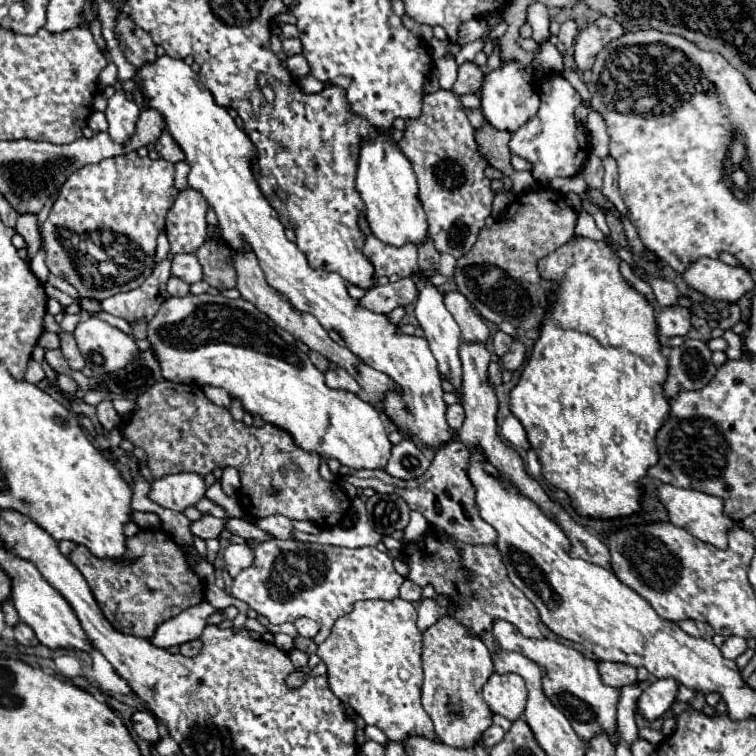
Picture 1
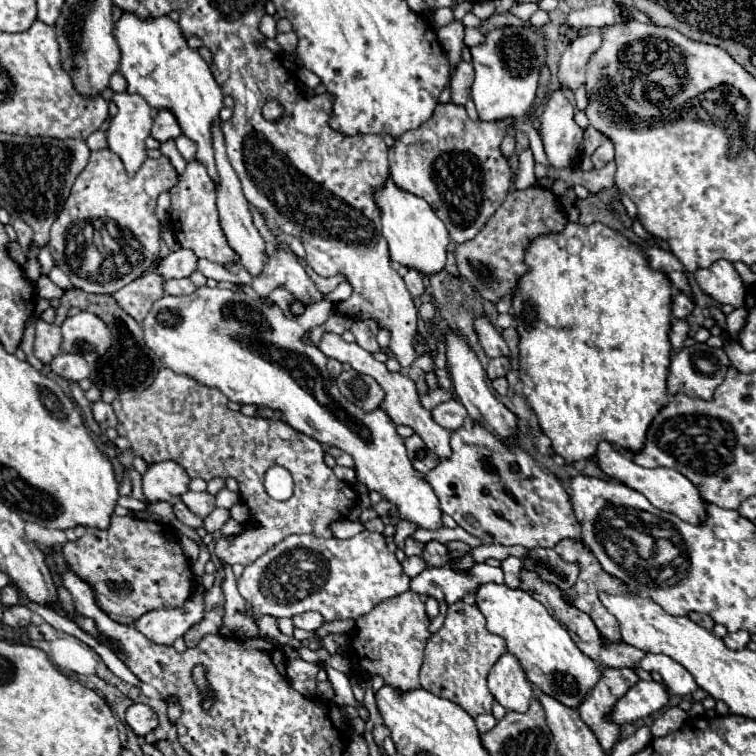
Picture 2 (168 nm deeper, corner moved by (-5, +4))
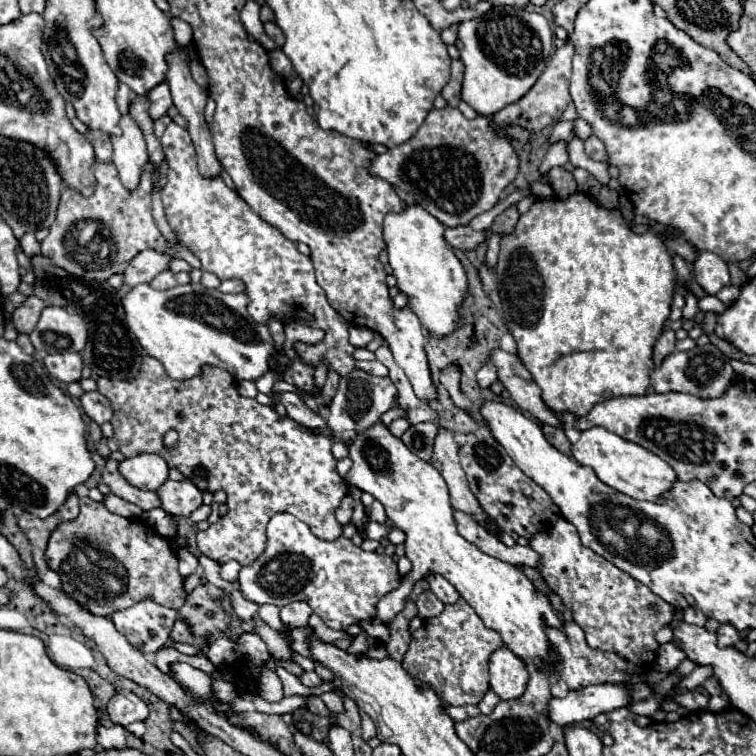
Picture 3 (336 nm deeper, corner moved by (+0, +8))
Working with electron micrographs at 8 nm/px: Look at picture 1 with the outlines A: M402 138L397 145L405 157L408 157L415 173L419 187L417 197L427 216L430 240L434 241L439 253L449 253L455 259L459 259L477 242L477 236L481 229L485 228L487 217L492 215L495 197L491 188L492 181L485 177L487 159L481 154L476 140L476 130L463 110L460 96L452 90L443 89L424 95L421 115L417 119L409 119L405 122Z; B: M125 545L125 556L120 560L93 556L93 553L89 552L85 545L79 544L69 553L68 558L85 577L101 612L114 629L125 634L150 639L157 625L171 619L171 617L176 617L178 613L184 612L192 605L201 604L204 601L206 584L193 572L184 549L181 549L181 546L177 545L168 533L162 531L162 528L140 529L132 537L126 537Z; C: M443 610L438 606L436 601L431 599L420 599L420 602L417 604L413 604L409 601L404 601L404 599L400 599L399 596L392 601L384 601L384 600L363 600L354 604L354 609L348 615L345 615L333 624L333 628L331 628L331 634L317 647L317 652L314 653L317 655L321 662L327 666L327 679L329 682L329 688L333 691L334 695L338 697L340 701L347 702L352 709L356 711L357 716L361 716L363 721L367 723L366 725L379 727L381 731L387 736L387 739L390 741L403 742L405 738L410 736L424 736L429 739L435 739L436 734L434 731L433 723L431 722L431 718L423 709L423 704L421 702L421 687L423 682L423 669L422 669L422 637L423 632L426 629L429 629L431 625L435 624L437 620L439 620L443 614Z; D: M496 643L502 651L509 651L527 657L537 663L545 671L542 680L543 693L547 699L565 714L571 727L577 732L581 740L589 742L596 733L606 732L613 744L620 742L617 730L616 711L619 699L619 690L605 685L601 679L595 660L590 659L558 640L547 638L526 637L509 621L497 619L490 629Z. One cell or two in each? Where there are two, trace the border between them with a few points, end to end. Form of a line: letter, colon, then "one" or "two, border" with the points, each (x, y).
A: one
B: one
C: two, border (417, 604), (416, 626), (422, 632)
D: one

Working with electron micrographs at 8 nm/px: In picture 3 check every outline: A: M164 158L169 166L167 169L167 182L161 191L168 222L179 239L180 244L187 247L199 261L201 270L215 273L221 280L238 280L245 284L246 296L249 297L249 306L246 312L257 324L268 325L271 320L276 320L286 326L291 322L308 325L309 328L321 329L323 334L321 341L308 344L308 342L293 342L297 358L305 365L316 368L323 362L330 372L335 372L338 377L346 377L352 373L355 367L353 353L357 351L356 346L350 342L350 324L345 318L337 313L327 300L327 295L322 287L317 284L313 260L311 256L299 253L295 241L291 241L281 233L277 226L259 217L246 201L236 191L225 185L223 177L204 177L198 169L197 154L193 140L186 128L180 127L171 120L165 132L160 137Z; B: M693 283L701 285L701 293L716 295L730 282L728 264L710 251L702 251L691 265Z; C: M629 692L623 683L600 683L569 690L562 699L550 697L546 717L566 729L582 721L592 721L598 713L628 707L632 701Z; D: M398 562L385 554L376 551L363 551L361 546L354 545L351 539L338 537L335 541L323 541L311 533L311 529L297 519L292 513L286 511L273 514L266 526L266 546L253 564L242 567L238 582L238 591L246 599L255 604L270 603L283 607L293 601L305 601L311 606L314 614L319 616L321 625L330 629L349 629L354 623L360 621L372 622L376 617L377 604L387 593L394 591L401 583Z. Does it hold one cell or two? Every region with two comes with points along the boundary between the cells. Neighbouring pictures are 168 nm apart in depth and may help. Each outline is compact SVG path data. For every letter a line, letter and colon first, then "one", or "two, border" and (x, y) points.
A: one
B: one
C: one
D: one

